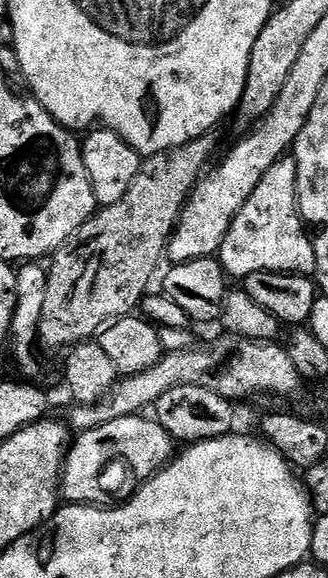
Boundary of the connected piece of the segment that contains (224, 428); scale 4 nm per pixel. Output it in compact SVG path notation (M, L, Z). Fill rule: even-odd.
M182 385L170 389L170 393L162 393L162 397L154 404L156 422L170 433L173 440L181 444L201 443L203 439L216 439L219 435L246 435L257 426L258 415L239 402L225 399L205 387Z

